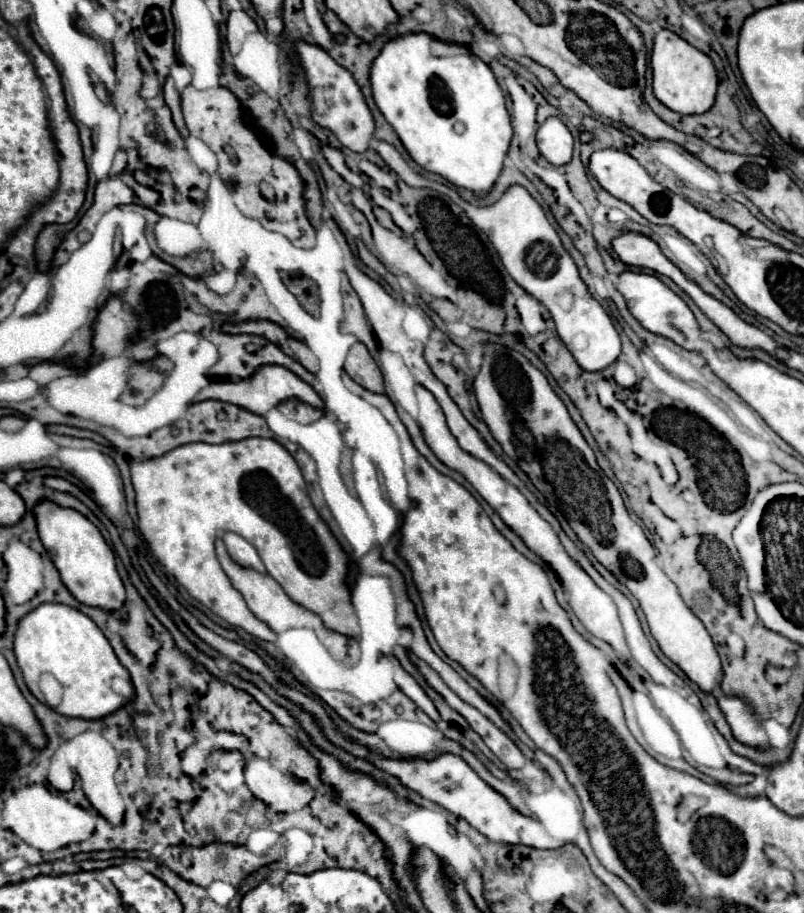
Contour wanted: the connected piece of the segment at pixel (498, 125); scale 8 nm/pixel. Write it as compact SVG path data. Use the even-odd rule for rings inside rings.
M411 33L389 41L371 67L373 99L419 167L441 175L455 187L473 191L477 197L485 197L493 189L503 169L503 161L513 137L505 97L493 71L477 55L463 51L459 55L437 57L431 51L431 43L433 37L427 33Z

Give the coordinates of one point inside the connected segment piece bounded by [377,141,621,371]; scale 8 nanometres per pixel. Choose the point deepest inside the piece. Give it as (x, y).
(529, 248)

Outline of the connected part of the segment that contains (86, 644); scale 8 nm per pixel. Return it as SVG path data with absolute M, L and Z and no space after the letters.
M43 603L31 611L31 615L25 615L19 621L19 631L15 633L15 657L33 695L39 697L37 685L41 673L51 673L63 685L63 703L57 707L57 711L65 717L101 719L127 703L125 697L111 689L113 677L129 677L127 669L119 663L101 629L73 607Z

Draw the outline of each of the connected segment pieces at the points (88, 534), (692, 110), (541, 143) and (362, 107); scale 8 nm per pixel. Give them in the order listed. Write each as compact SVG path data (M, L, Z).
M41 503L39 507L35 507L35 517L41 543L71 595L75 595L79 603L103 611L121 609L125 603L125 587L115 567L115 555L105 543L99 529L87 517L79 515L79 511L55 507L55 503Z
M661 29L655 35L651 67L653 67L653 93L671 111L681 115L701 115L713 107L719 83L717 69L711 57L689 45L677 33Z
M549 117L537 131L537 147L551 165L565 165L571 161L573 135L559 117Z
M299 41L297 53L301 57L301 65L307 71L309 87L311 87L311 105L313 105L313 119L321 125L331 129L337 139L351 151L363 153L369 147L369 139L375 131L373 115L365 103L365 97L361 93L361 87L357 85L355 77L341 67L337 61L333 61L321 47Z

